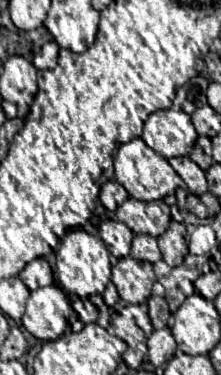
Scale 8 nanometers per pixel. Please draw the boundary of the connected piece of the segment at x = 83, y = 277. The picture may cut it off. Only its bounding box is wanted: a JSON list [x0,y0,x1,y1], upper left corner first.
[56,229,110,297]

